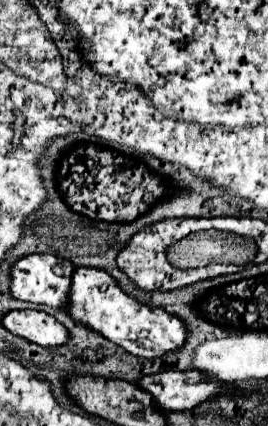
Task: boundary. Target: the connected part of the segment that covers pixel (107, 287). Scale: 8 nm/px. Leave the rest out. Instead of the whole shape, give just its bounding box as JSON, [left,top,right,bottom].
[68,268,188,360]

